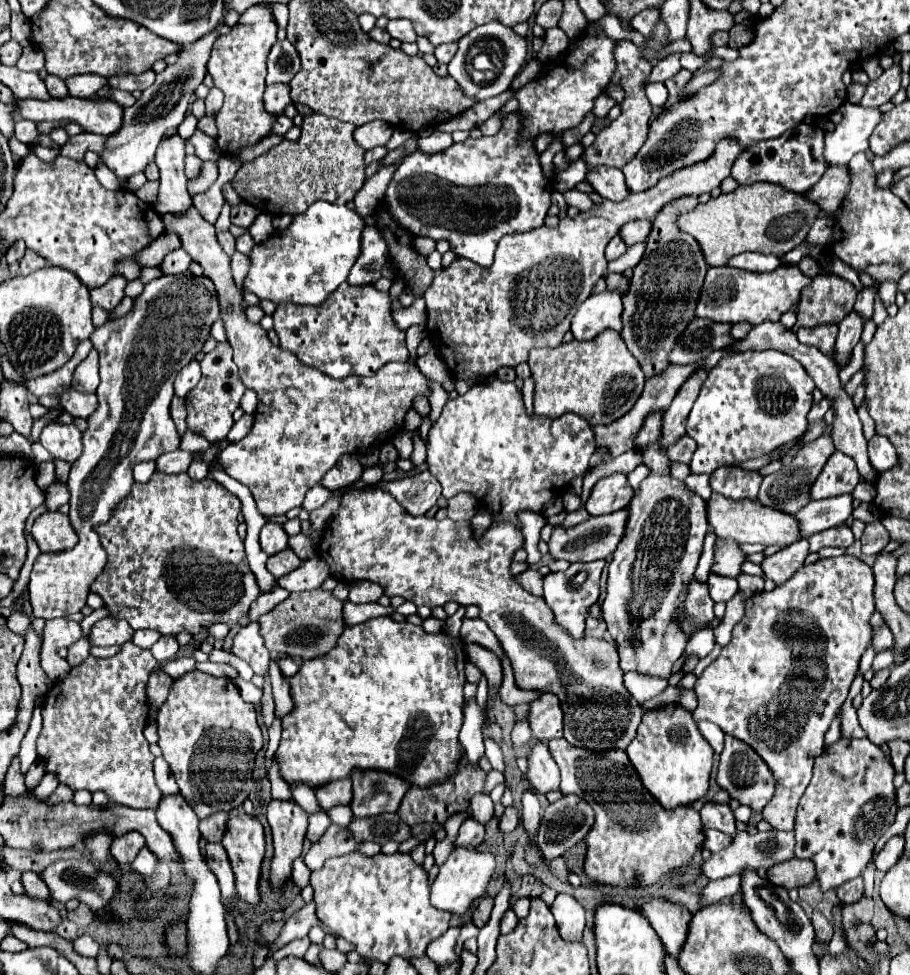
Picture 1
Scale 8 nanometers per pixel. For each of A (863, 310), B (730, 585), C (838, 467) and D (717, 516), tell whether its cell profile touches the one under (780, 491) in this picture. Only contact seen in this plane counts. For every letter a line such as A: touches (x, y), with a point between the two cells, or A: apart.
A: apart
B: apart
C: touches (819, 474)
D: touches (774, 508)

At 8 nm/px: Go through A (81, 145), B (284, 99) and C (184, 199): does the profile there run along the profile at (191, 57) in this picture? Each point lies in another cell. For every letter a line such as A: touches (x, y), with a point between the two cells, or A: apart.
A: touches (104, 147)
B: apart
C: touches (156, 149)

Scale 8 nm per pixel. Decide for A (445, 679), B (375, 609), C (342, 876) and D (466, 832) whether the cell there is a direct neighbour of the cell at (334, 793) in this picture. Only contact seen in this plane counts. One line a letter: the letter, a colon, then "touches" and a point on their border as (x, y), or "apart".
A: touches (332, 781)
B: apart
C: apart
D: apart

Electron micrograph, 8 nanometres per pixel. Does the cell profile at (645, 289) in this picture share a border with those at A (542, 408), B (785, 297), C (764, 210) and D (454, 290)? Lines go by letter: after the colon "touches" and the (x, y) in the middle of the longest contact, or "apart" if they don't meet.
A: touches (633, 356)
B: touches (699, 292)
C: touches (691, 235)
D: touches (671, 201)

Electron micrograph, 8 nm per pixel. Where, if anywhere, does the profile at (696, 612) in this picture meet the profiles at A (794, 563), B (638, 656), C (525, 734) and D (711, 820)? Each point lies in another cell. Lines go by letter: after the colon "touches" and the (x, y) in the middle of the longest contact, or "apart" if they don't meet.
A: apart
B: touches (685, 599)
C: apart
D: apart

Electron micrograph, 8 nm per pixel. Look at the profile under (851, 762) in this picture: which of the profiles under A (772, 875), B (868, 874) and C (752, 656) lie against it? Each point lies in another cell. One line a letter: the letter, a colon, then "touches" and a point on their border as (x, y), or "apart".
A: touches (810, 861)
B: touches (864, 868)
C: touches (805, 787)

